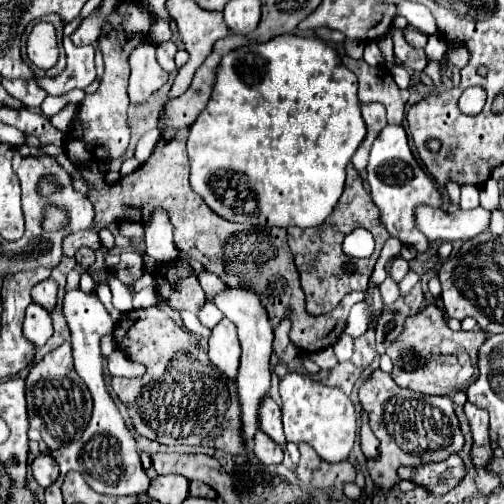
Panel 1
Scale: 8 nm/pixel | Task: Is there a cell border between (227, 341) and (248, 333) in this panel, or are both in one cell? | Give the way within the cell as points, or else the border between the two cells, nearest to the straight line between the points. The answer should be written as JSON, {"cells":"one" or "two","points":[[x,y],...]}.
{"cells":"two","points":[[225,318],[228,318],[236,327],[242,348],[236,381]]}

